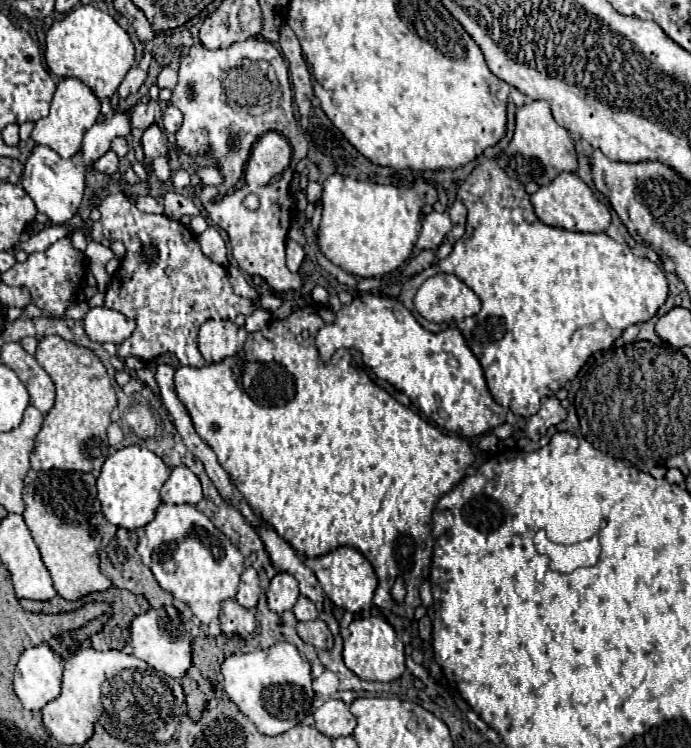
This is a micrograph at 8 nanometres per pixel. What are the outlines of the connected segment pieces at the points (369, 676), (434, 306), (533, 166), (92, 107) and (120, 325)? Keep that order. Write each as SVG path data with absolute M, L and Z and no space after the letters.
M356 618L350 624L350 636L344 640L343 661L362 680L392 682L398 680L406 670L405 645L398 640L394 628L382 618Z
M436 274L416 292L416 310L424 318L466 318L480 312L480 300L454 274Z
M532 100L516 108L514 136L510 146L496 156L496 162L510 178L518 178L522 184L536 182L538 186L548 184L560 172L576 172L578 168L574 144L568 138L568 132L556 124L550 106L544 100Z
M64 78L58 84L56 92L54 92L54 98L52 98L52 104L50 104L50 114L46 118L40 118L34 124L32 140L36 144L42 144L42 146L52 148L62 158L72 158L74 154L80 152L82 138L84 138L86 130L96 124L98 114L100 114L100 102L92 94L92 90L88 90L88 86L84 86L76 78Z
M102 306L102 308L92 308L84 316L84 330L90 336L90 340L112 342L118 346L132 334L134 322L124 318L124 314Z

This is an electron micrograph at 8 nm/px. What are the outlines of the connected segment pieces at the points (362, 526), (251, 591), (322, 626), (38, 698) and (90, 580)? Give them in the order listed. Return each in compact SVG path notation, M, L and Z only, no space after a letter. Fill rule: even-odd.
M306 306L298 312L292 312L288 318L284 320L272 320L266 328L258 330L258 332L252 332L244 344L244 360L242 362L242 354L240 358L226 358L218 364L210 364L210 366L204 366L204 368L190 368L190 366L180 366L174 374L174 384L176 384L176 394L178 398L184 402L190 418L192 418L192 424L196 428L196 434L208 444L212 446L212 450L216 452L218 456L218 462L222 464L222 468L230 474L234 486L238 488L238 492L244 496L244 500L252 506L254 512L258 512L264 522L268 522L288 544L292 544L292 548L304 556L304 558L316 558L316 556L322 556L322 554L328 554L332 550L336 550L338 546L352 546L356 550L360 550L368 560L370 564L374 566L376 570L376 576L378 576L378 588L376 588L376 594L374 594L374 604L382 610L390 610L392 614L400 616L400 618L412 618L416 608L420 606L420 584L424 580L428 580L428 574L430 574L430 564L432 564L432 510L436 506L436 500L440 498L440 494L446 494L448 490L452 490L466 474L466 468L474 462L474 454L470 450L470 444L466 440L462 440L460 436L448 436L444 432L440 432L438 428L434 428L432 424L428 424L426 420L422 420L416 412L412 412L410 408L402 406L400 402L396 402L386 390L382 390L380 386L376 386L368 374L362 374L360 369L351 362L351 354L348 349L339 349L333 355L332 360L328 364L322 364L320 362L320 356L318 356L318 350L316 346L312 346L312 334L316 332L316 328L312 328L312 322L330 322L332 318L324 320L320 316L320 306ZM248 362L278 362L284 370L284 374L288 374L292 378L292 398L288 400L286 406L260 406L256 404L248 392L244 390L242 386L242 366L248 364ZM398 576L404 580L406 584L406 598L404 602L396 602L392 598L392 586L394 582L398 580Z
M160 504L156 518L144 528L144 536L138 542L138 554L152 570L158 584L172 592L176 600L182 600L204 624L220 614L220 602L226 598L236 596L236 602L244 608L254 608L258 602L260 582L256 570L244 570L242 554L236 546L232 546L228 536L192 504Z
M312 620L312 622L298 622L296 626L298 630L298 636L306 642L306 644L312 644L316 648L332 648L332 634L328 630L328 624L324 620Z
M48 644L26 648L16 664L14 692L32 712L40 712L50 700L60 696L62 660Z
M30 470L24 480L24 522L40 548L42 560L54 580L58 596L64 600L80 600L90 592L104 592L112 584L100 572L100 550L116 536L116 526L110 524L96 496L96 478L80 472ZM64 510L64 514L60 514ZM80 510L80 514L72 514Z

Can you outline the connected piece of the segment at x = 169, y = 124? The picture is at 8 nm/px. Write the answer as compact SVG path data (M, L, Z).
M168 106L166 112L164 112L164 128L166 132L178 132L180 130L180 124L182 124L182 114L180 110L176 110L176 106Z

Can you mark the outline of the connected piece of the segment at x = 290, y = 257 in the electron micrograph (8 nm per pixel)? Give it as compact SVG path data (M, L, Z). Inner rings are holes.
M288 240L288 244L286 244L286 262L288 262L290 272L298 272L300 264L304 262L304 250L294 240Z

